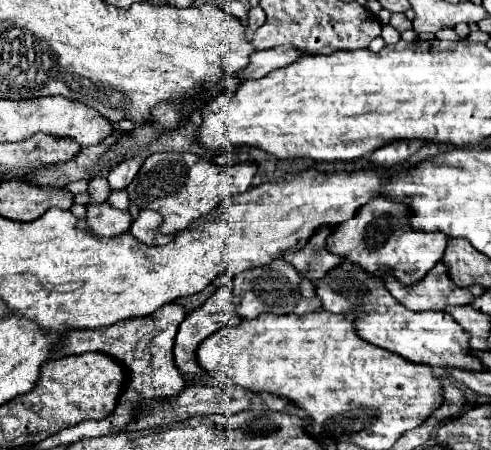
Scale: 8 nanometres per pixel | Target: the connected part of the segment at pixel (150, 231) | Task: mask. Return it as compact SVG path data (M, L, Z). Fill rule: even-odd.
M141 210L131 226L131 234L145 244L169 244L173 236L161 234L159 226L161 226L161 216L157 212Z

